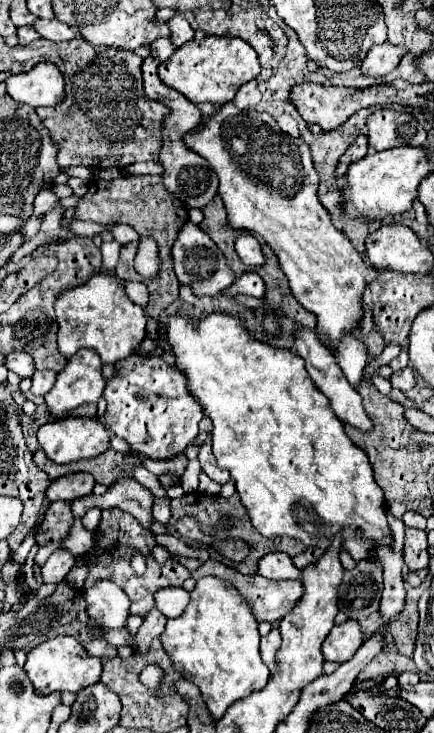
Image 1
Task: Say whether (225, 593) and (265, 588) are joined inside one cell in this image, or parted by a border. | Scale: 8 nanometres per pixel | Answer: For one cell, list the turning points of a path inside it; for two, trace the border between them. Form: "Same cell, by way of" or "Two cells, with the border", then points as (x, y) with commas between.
Two cells, with the border (197, 582), (202, 577), (210, 575), (231, 581), (232, 585), (245, 599), (250, 612), (252, 612), (252, 615), (254, 615), (259, 624)

